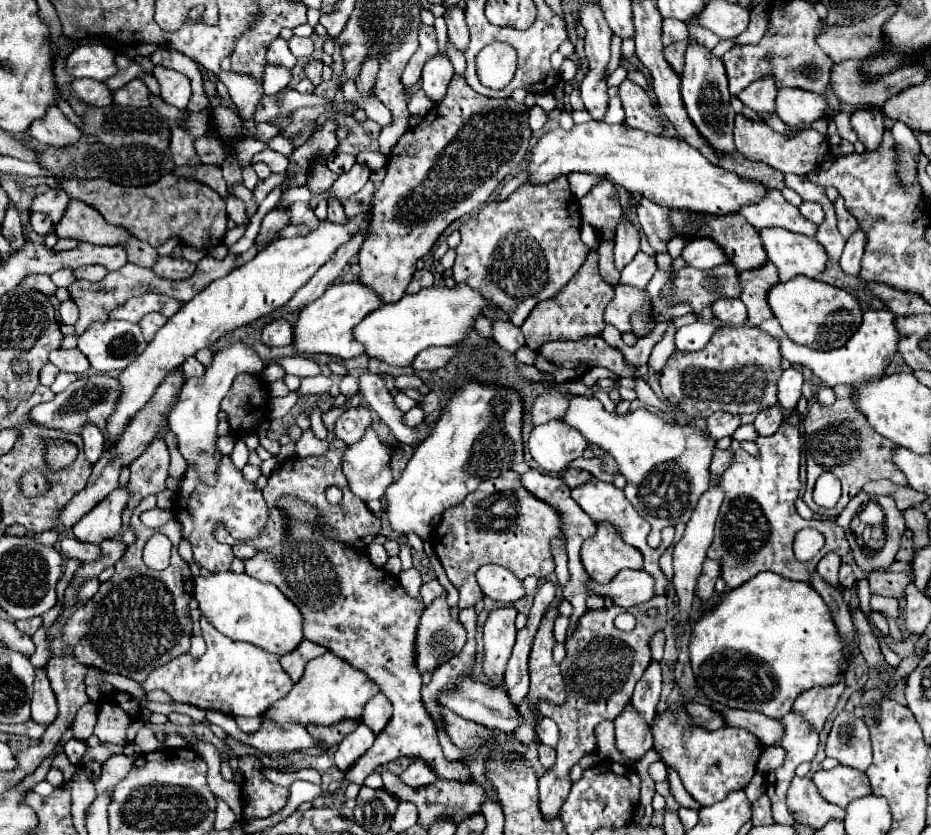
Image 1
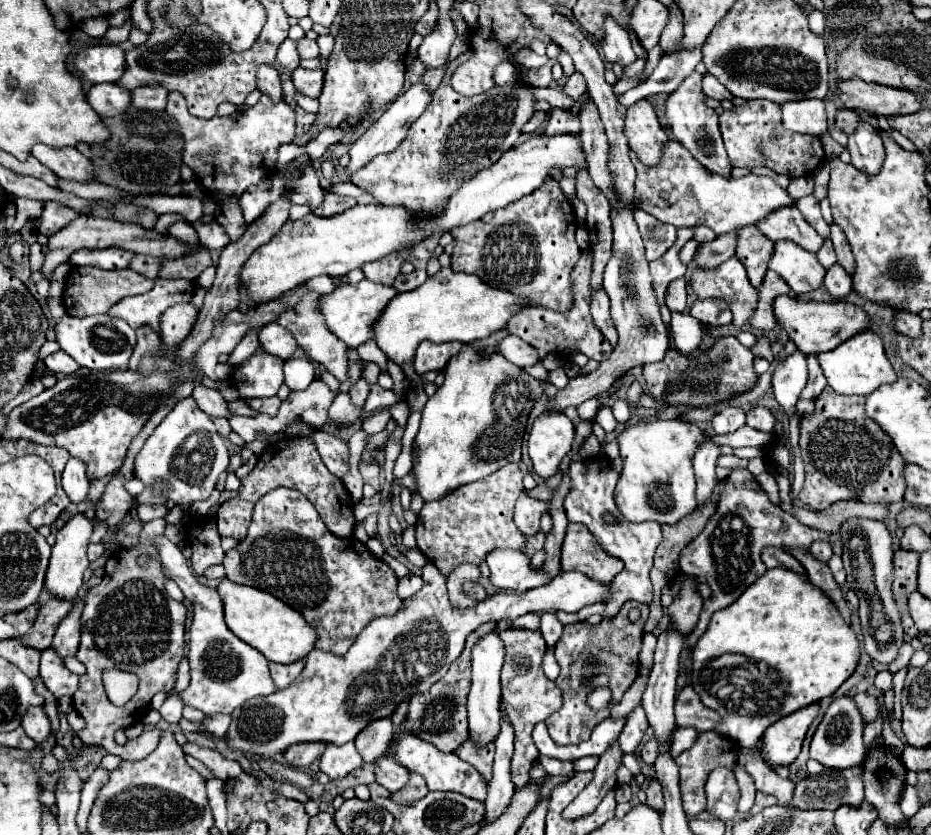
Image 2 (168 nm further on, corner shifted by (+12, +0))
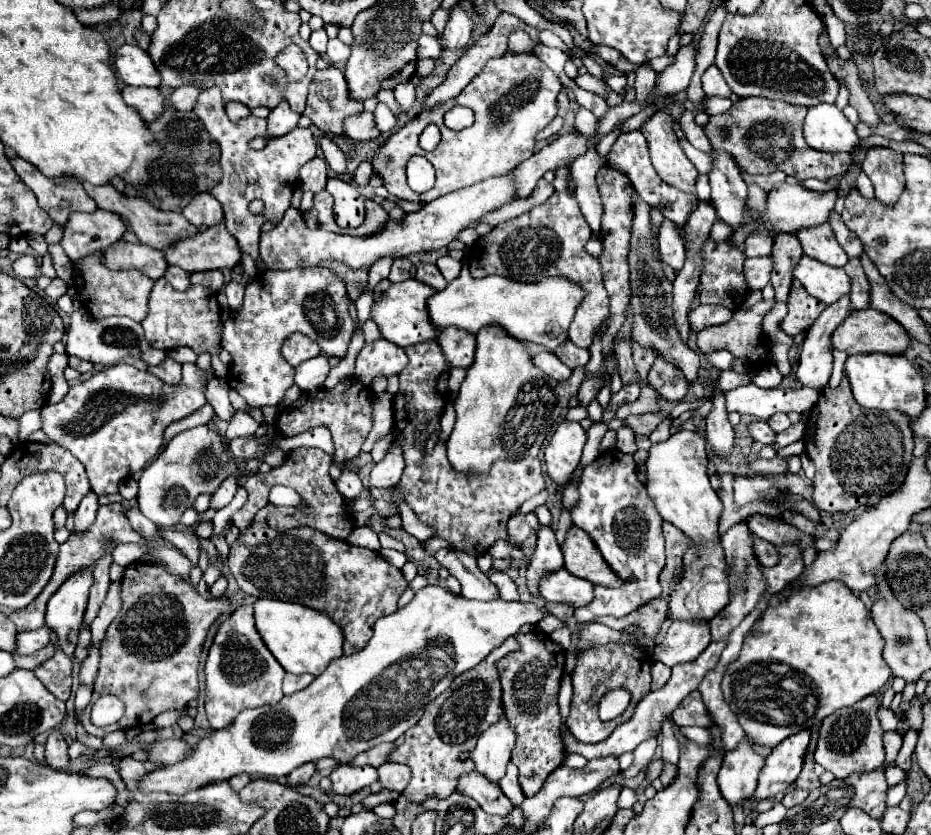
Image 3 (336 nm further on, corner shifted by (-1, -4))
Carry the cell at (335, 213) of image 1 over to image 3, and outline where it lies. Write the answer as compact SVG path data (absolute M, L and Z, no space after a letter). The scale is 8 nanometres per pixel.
M313 158L301 168L297 188L301 188L303 192L317 194L325 190L325 182L327 182L327 162L321 158Z

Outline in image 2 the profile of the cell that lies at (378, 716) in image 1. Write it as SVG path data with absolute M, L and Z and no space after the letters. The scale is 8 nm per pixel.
M390 718L374 720L374 724L368 724L354 740L364 762L376 762L378 758L386 756L392 742L392 734L394 734L394 726Z

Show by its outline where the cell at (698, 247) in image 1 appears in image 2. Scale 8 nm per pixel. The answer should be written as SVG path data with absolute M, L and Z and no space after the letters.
M734 232L722 234L710 242L700 242L694 254L694 262L700 268L716 268L728 258L732 258L734 250L736 250L736 234Z

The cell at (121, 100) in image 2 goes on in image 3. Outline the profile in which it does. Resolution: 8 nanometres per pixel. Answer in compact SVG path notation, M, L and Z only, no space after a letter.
M125 86L123 88L123 100L129 106L137 108L139 114L143 116L143 120L147 120L147 122L157 120L165 110L165 96L157 88Z

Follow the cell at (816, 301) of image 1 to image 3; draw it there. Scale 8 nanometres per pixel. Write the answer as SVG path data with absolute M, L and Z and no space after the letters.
M867 308L867 310L855 310L851 312L843 324L833 334L833 348L845 350L851 354L867 354L867 352L881 352L881 354L905 354L905 350L911 346L911 336L907 330L893 320L891 316L885 316L879 310Z

